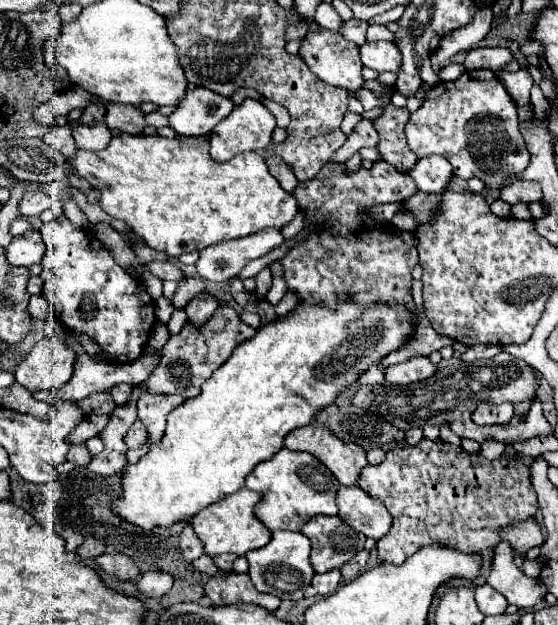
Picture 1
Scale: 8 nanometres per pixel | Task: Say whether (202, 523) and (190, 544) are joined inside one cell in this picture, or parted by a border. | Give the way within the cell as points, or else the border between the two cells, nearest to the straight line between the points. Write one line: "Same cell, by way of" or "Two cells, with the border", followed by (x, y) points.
Two cells, with the border (189, 522), (192, 526), (192, 529), (195, 531), (195, 534), (197, 534), (199, 540), (201, 540), (201, 542), (203, 543), (204, 553)

